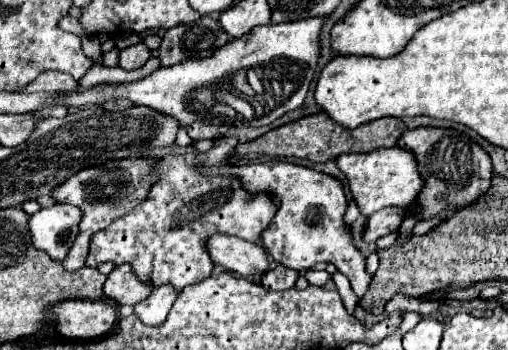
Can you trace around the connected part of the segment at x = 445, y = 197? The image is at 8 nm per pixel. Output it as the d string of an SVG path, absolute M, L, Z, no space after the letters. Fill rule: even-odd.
M420 126L414 130L406 130L400 140L400 148L412 150L418 160L418 170L424 178L424 188L418 194L418 214L426 220L436 216L446 206L468 206L476 202L488 188L492 180L492 162L490 156L466 134L452 128L432 128Z

